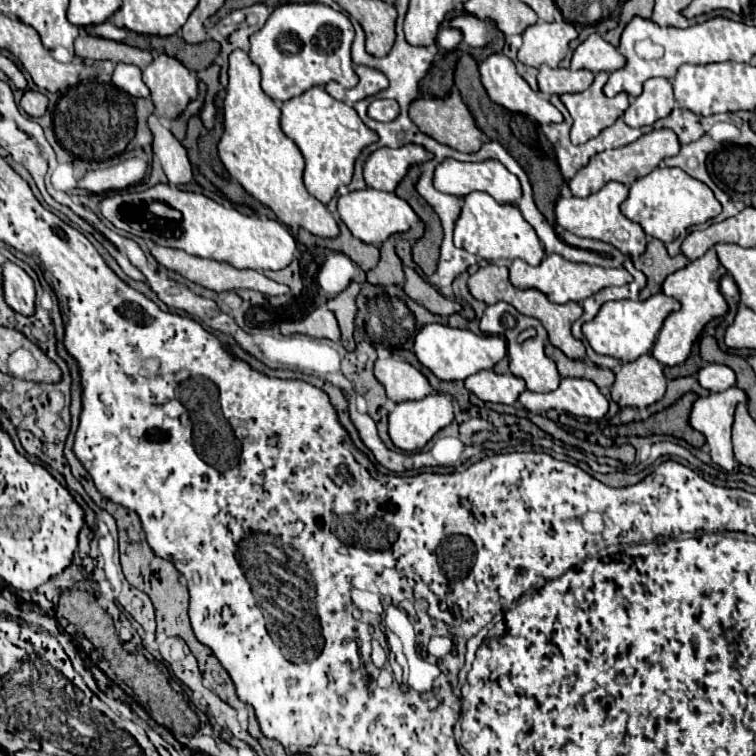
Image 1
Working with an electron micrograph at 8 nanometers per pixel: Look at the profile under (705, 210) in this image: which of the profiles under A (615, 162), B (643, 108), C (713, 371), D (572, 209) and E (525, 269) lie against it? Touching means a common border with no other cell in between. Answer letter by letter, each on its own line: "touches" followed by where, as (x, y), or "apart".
A: touches (646, 174)
B: apart
C: apart
D: touches (629, 218)
E: apart

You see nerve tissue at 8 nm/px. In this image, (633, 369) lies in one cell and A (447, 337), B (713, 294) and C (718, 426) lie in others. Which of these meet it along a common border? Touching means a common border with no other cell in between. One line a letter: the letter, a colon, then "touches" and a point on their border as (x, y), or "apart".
A: apart
B: touches (656, 359)
C: apart

